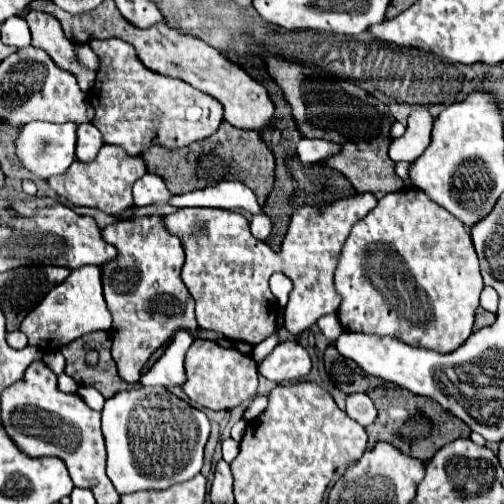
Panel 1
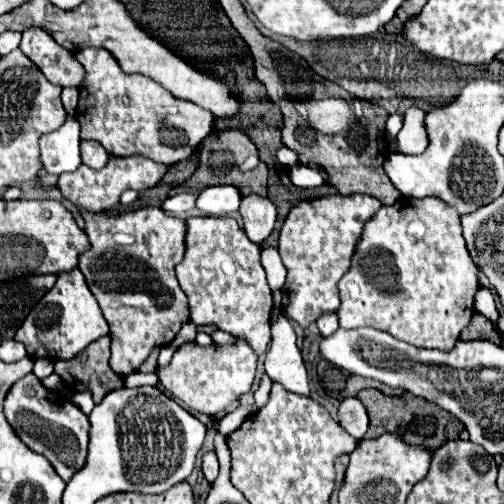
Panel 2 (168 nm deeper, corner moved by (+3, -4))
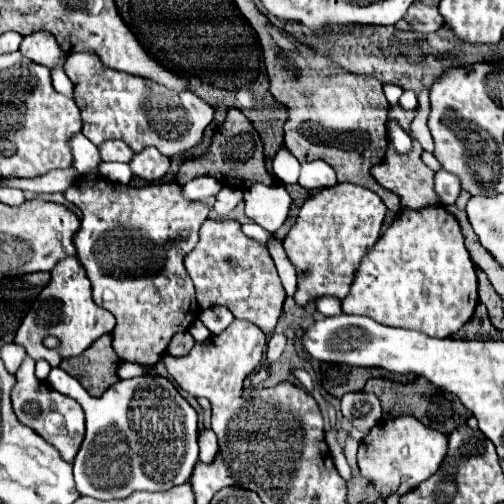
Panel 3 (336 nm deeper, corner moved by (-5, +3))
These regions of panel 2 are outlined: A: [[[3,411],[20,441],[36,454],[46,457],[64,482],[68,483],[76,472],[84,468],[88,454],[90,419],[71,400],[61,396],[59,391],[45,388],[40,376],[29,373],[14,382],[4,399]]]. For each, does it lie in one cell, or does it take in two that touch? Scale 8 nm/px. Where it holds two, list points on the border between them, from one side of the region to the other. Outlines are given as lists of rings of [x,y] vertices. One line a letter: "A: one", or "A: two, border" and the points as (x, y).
A: one

